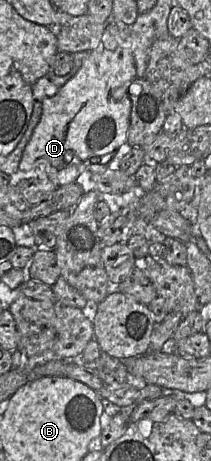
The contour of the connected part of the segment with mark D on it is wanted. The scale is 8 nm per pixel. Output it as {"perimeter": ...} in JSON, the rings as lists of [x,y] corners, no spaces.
{"perimeter":[[[113,20],[105,29],[102,41],[89,52],[76,74],[52,96],[42,101],[42,114],[27,143],[19,164],[17,182],[21,179],[48,178],[58,187],[75,183],[79,175],[89,170],[93,174],[103,173],[123,143],[127,142],[130,126],[131,100],[124,96],[115,100],[114,91],[136,78],[136,67],[132,53],[132,26]]]}

